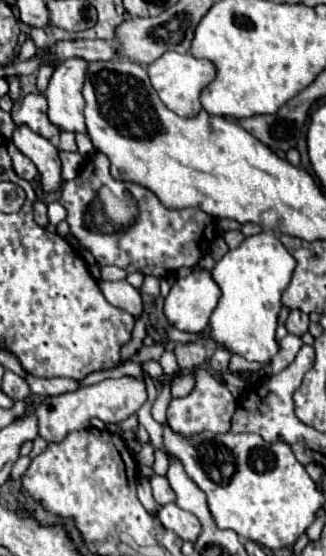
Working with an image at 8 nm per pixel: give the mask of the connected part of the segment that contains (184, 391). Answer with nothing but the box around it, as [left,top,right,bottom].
[172,372,196,398]

